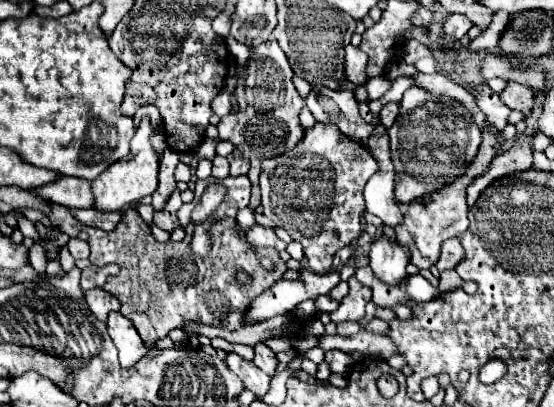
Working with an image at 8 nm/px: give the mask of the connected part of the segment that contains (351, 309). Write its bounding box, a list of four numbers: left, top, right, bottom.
[330,277,372,323]

